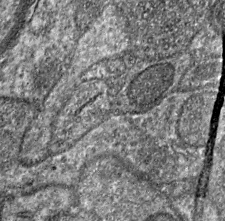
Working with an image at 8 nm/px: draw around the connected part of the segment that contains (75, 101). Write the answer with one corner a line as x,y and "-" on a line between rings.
90,79
82,81
74,89
54,120
52,138
48,146
49,154
59,153
68,149
89,130
100,124
111,112
111,99
106,80

